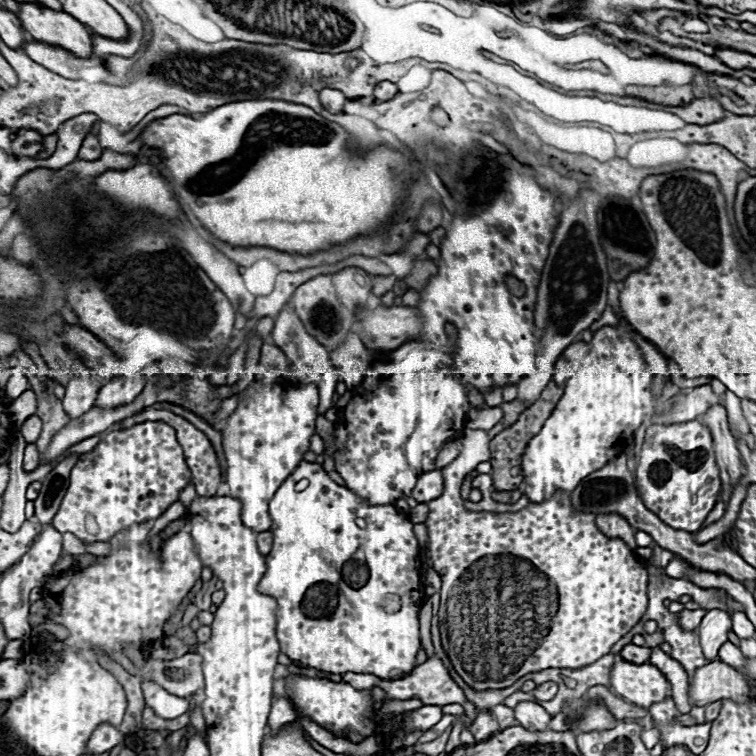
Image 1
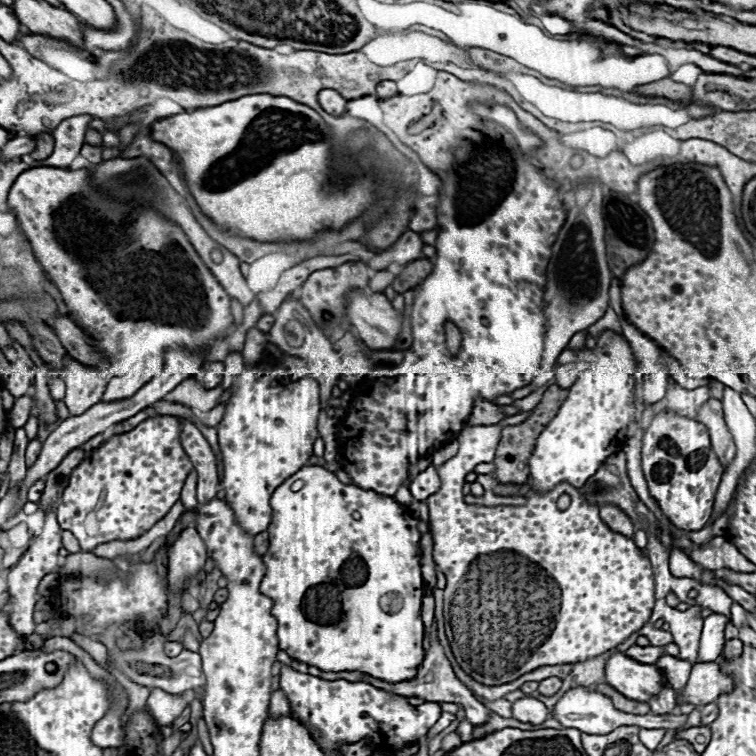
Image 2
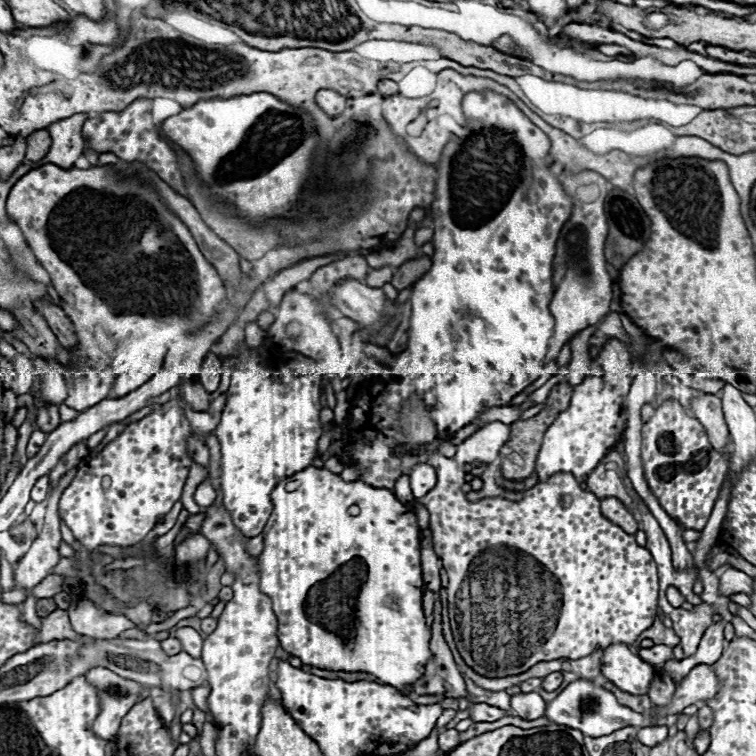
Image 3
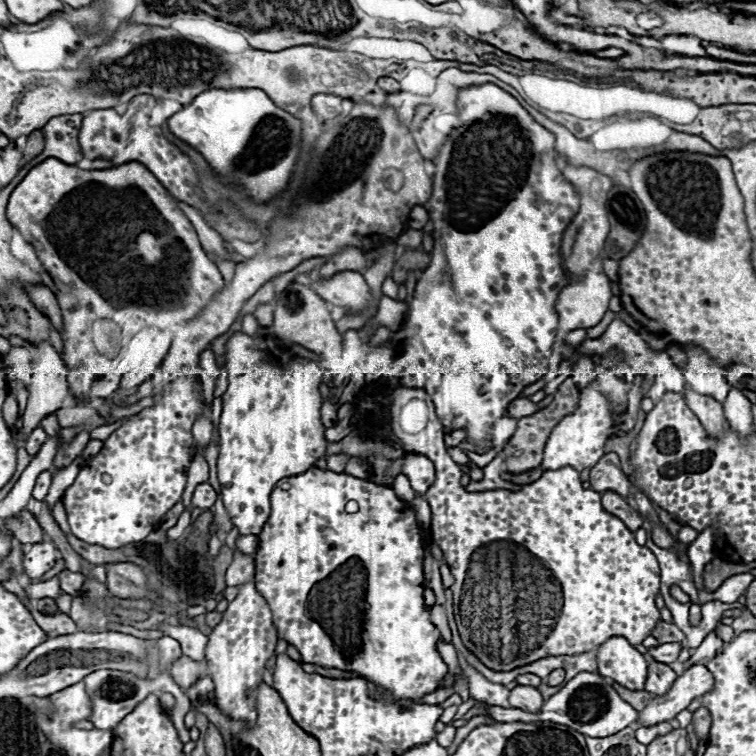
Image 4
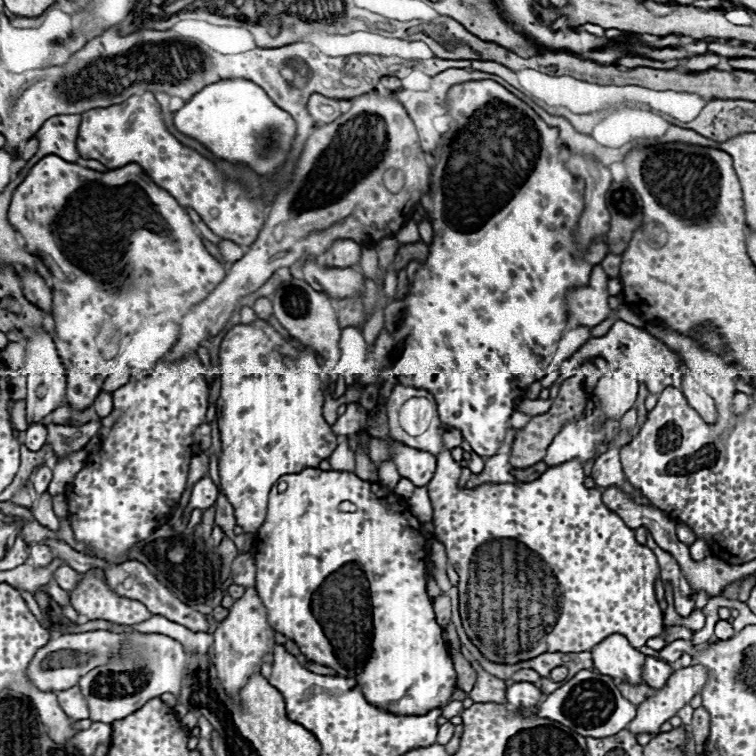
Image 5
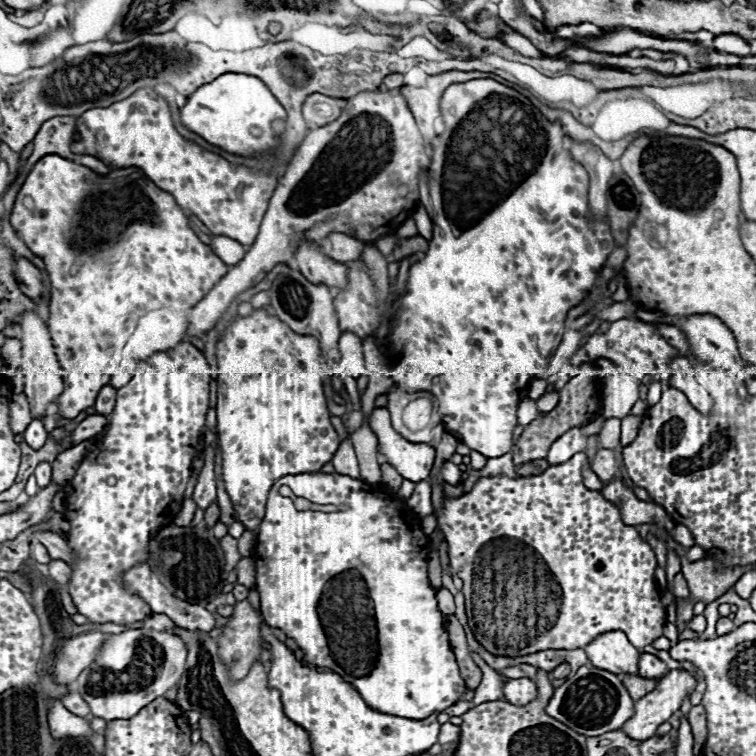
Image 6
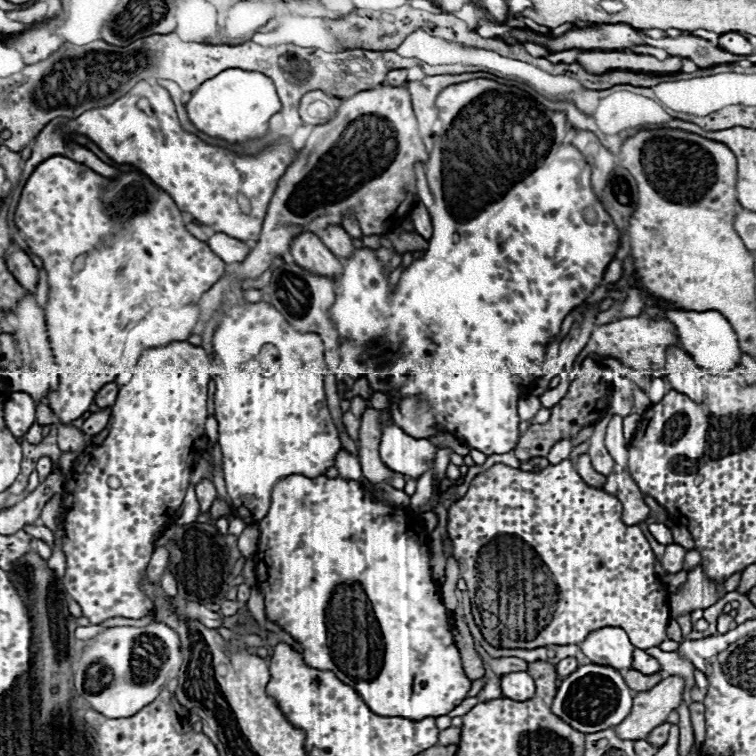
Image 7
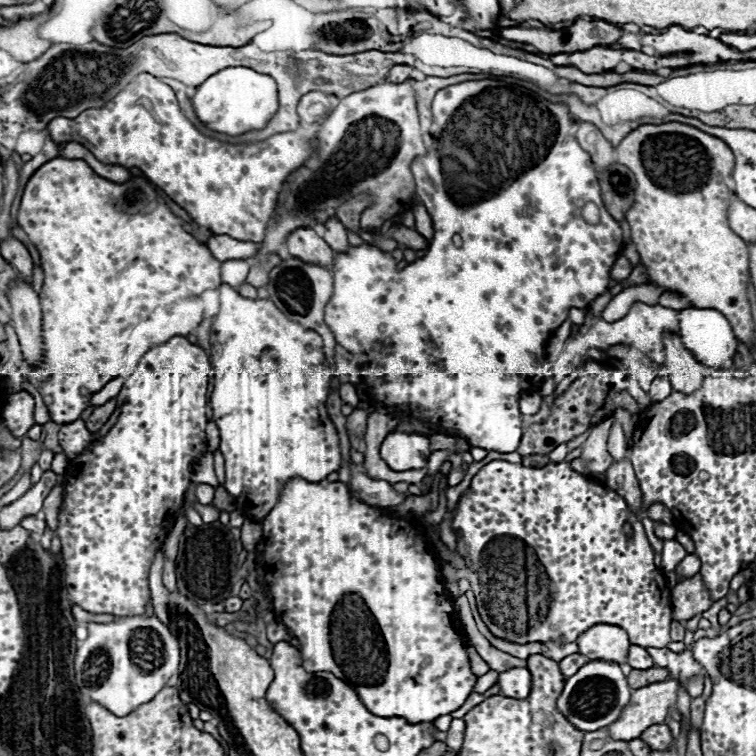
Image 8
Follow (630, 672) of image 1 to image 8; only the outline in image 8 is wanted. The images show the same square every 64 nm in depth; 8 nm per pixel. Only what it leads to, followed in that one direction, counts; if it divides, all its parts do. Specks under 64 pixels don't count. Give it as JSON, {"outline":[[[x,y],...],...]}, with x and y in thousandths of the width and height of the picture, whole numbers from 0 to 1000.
{"outline":[[[786,825],[775,836],[770,836],[762,847],[767,854],[767,862],[772,868],[780,868],[780,873],[796,870],[817,878],[828,878],[828,862],[831,862],[831,841],[823,836],[823,831],[812,825]]]}

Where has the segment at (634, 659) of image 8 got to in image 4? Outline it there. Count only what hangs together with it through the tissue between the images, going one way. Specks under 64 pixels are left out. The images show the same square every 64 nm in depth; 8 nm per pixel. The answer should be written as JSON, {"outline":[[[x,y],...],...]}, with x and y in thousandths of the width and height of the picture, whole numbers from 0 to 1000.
{"outline":[[[857,870],[857,897],[854,897],[854,913],[876,921],[876,915],[884,915],[886,905],[894,899],[894,889],[884,878],[873,878],[868,873]]]}

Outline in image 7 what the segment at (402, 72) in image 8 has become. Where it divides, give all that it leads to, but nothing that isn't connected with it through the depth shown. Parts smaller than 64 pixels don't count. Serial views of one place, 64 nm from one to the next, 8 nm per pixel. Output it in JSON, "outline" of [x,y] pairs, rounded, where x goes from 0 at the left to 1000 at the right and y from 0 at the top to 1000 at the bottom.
{"outline":[[[526,90],[526,93],[516,93],[508,111],[516,111],[516,114],[534,114],[537,111],[537,98],[540,93],[534,90]]]}

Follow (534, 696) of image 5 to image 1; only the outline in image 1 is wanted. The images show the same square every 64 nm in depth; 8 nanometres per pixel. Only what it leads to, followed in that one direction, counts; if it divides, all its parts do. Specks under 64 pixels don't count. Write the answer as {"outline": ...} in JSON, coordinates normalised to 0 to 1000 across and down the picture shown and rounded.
{"outline":[[[688,929],[680,937],[680,947],[688,955],[688,960],[693,960],[696,966],[704,966],[704,968],[722,966],[722,960],[730,950],[712,929]]]}

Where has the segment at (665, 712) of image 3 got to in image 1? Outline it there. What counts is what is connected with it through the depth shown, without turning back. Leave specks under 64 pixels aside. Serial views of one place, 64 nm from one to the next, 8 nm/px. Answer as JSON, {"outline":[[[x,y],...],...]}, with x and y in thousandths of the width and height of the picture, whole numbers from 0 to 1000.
{"outline":[[[950,873],[926,881],[915,894],[913,910],[918,934],[934,934],[955,923],[987,926],[987,899],[981,899],[981,892]]]}

